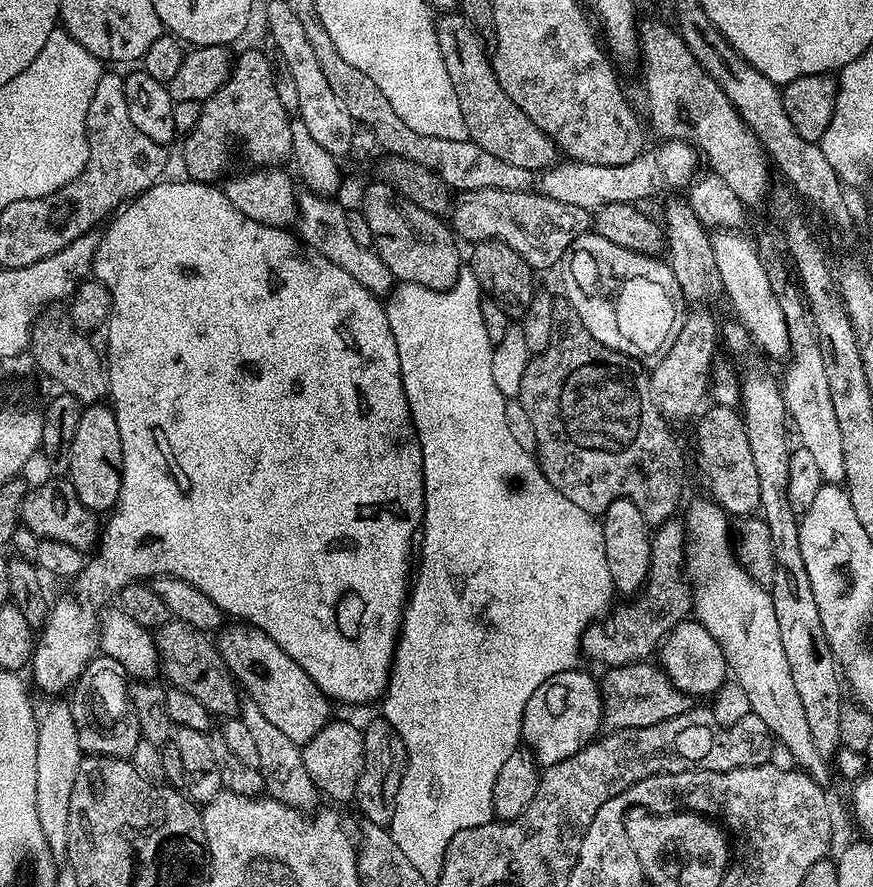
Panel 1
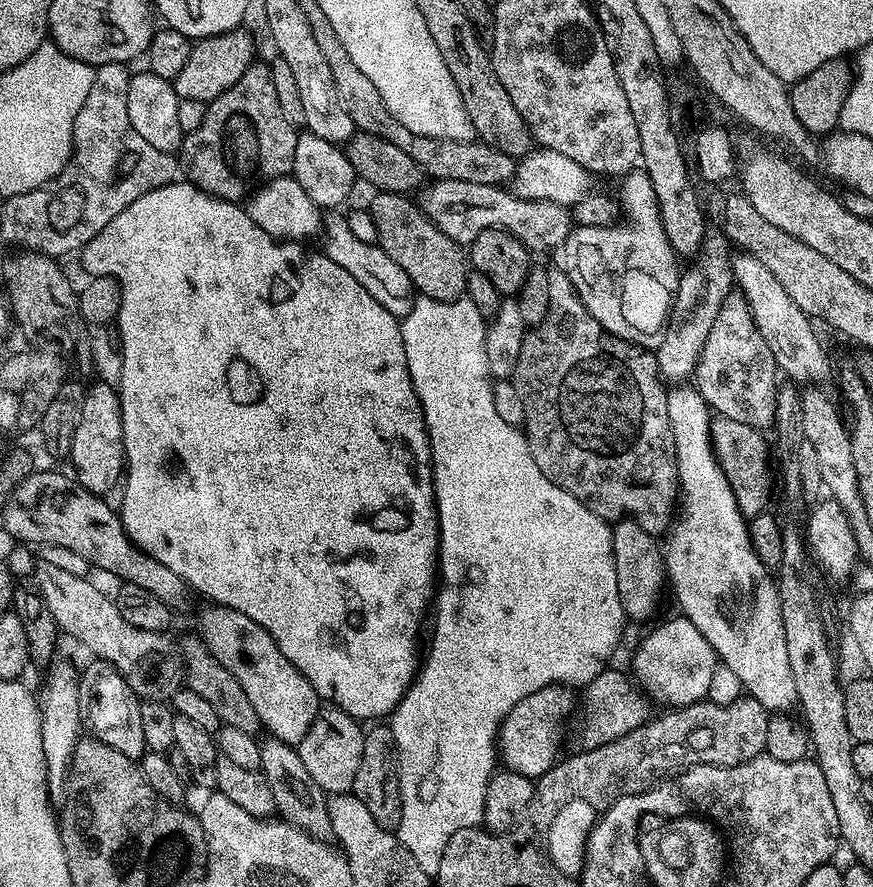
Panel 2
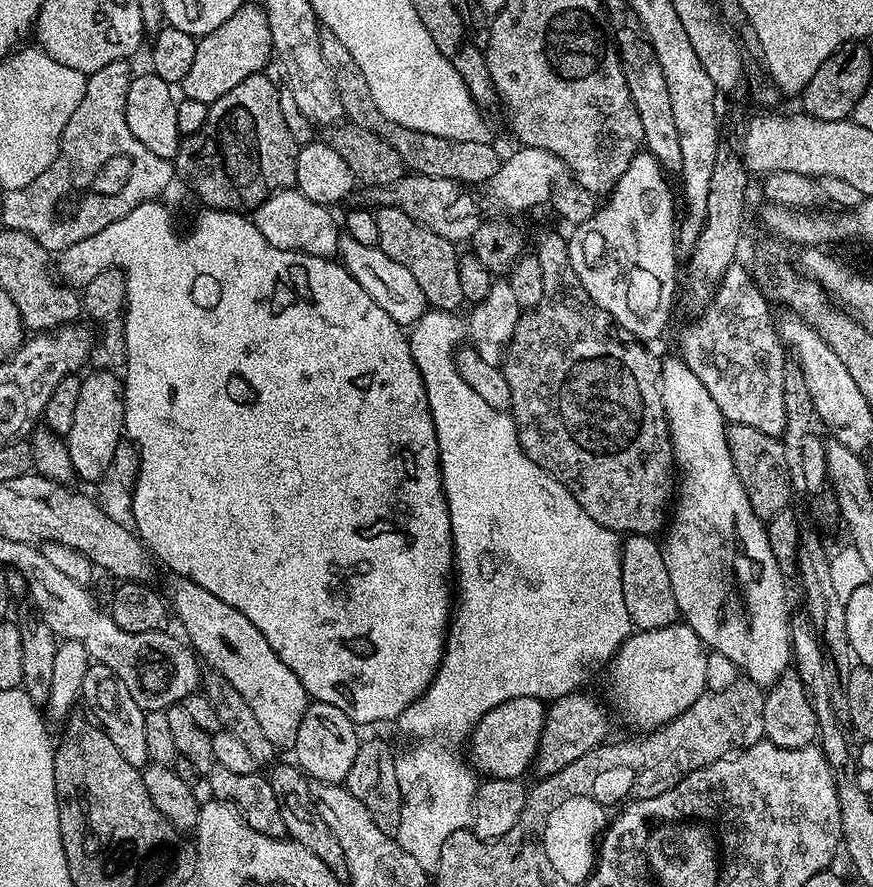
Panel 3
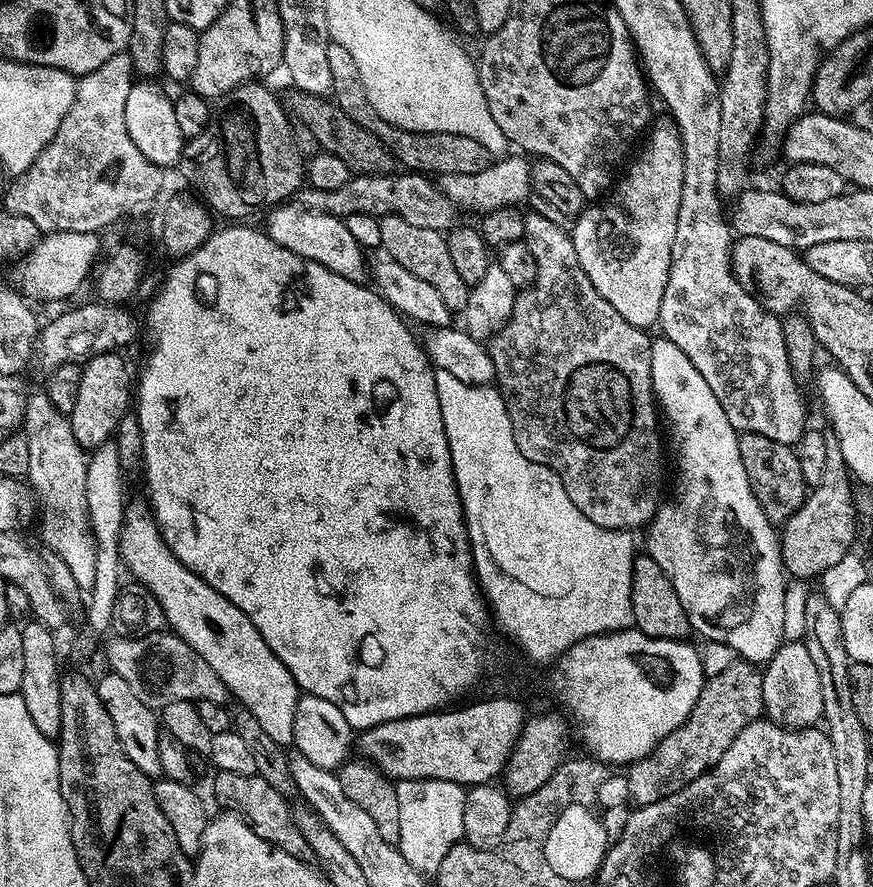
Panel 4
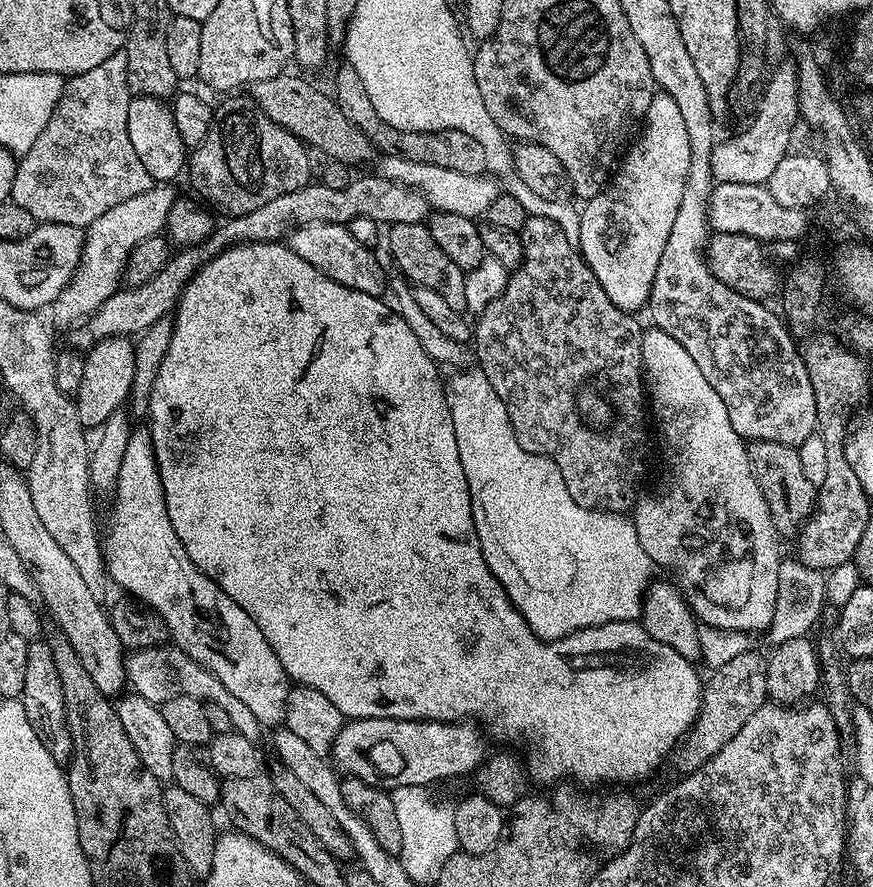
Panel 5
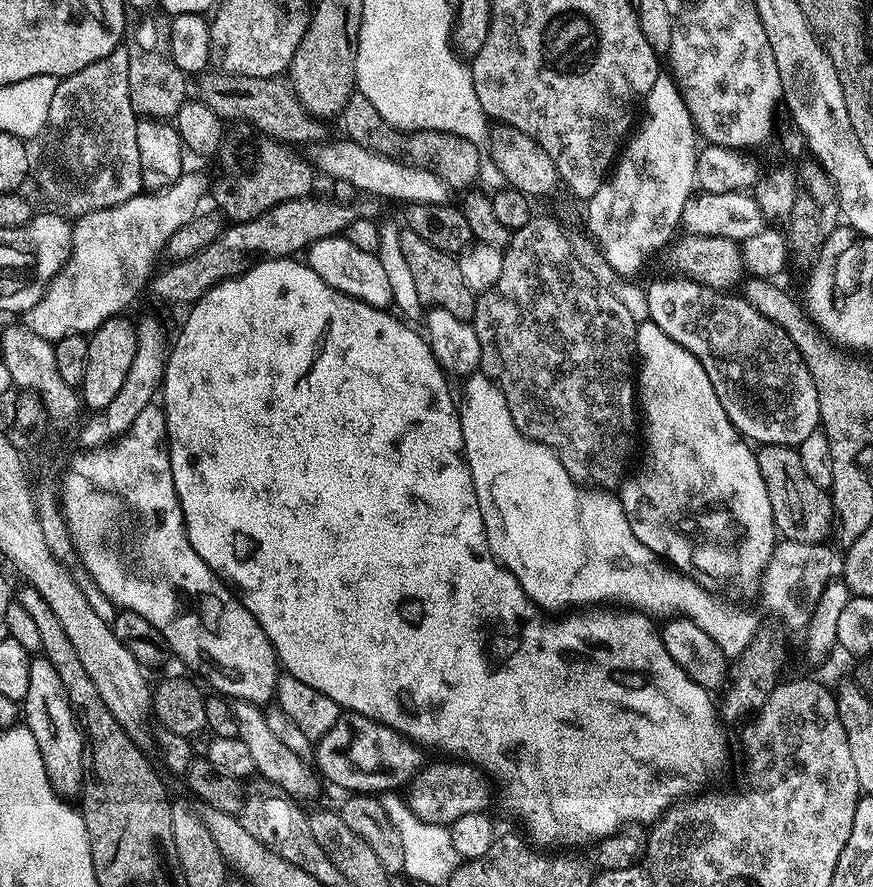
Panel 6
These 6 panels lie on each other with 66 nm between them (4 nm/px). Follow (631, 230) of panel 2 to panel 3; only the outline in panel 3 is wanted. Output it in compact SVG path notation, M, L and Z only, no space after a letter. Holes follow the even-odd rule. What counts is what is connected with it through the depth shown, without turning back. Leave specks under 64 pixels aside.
M641 150L630 162L630 166L626 166L626 174L622 174L622 178L618 178L618 182L612 187L610 195L607 197L608 204L601 203L597 207L596 212L590 218L586 218L586 222L575 225L571 229L572 236L567 237L568 253L570 254L570 266L574 270L574 274L578 274L578 282L582 282L582 286L586 290L586 294L590 294L590 298L602 310L606 310L606 314L610 314L610 318L618 325L619 328L629 332L638 340L645 342L653 342L664 332L664 327L668 324L668 319L672 316L672 303L676 300L676 248L678 249L678 204L676 212L676 204L672 201L672 188L668 185L669 177L666 175L664 167L657 163L656 159L646 150Z

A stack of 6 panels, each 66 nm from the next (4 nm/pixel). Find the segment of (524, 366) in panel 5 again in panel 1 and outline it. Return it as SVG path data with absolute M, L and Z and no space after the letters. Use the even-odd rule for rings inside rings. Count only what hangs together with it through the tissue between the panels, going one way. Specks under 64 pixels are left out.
M567 302L554 303L554 326L550 329L550 342L546 350L535 353L529 359L526 366L526 374L522 374L522 386L520 387L519 402L530 414L530 422L534 426L534 438L536 439L536 452L538 453L538 463L540 469L544 472L544 477L554 485L558 491L574 506L582 506L582 510L593 514L602 514L608 509L610 502L615 500L629 500L642 510L642 518L646 518L649 526L659 526L675 517L676 507L680 504L680 495L684 492L684 452L680 449L678 441L672 437L669 421L665 420L660 414L660 409L652 401L652 386L649 373L644 372L645 365L639 360L633 360L632 357L622 354L618 350L610 350L610 346L602 346L586 326L582 326L582 318L572 309L571 304Z

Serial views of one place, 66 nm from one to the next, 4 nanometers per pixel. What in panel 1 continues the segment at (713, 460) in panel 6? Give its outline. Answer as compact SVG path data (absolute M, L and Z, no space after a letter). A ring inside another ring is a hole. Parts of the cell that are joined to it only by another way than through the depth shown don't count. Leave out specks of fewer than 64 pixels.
M703 499L694 501L688 508L684 545L684 567L686 579L692 589L692 612L695 619L712 635L714 642L722 646L722 654L735 683L740 684L742 690L746 690L746 698L750 698L751 713L762 718L773 737L789 748L799 771L805 772L817 784L827 785L830 764L818 750L818 746L814 746L814 737L806 723L806 714L802 710L802 702L798 699L798 690L794 686L794 677L790 674L790 666L786 662L786 650L782 650L782 638L778 635L778 618L774 614L772 593L765 585L758 583L736 559L728 513L715 500Z

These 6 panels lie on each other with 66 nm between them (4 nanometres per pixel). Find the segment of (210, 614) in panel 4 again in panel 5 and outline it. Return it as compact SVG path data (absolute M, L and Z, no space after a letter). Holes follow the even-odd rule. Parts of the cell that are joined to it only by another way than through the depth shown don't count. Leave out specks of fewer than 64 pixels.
M146 430L131 433L121 470L132 472L132 476L128 476L132 488L124 488L123 504L144 504L144 512L152 508L152 528L136 528L136 532L124 528L124 536L120 536L120 528L116 528L116 536L112 536L116 553L103 555L107 579L125 588L129 597L153 608L162 622L166 622L171 643L210 670L234 698L246 702L265 729L283 725L290 687L286 670L282 662L278 662L278 654L274 654L270 642L262 638L262 630L254 626L254 618L205 572L198 570L198 566L190 562L182 542L178 542L166 510L156 455L152 453L152 435Z

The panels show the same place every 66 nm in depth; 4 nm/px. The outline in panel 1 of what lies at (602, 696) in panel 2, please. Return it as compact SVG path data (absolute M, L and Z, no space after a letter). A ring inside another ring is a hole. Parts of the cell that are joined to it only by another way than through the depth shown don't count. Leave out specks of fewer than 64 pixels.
M637 662L623 664L617 668L608 668L603 680L599 681L604 698L605 729L621 732L627 728L645 728L658 722L666 722L666 718L678 718L678 714L686 714L694 707L693 697L686 695L665 674L656 662Z

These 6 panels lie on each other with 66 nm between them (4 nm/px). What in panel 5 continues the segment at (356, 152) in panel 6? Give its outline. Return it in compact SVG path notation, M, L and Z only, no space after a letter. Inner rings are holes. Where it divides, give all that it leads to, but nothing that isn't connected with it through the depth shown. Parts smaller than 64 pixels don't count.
M384 156L381 159L379 175L390 182L398 182L402 186L417 188L428 199L435 211L462 214L466 218L476 220L487 213L490 202L502 195L497 181L491 175L470 176L458 174L456 170L445 170L442 166L429 166L426 162L406 162L406 158Z

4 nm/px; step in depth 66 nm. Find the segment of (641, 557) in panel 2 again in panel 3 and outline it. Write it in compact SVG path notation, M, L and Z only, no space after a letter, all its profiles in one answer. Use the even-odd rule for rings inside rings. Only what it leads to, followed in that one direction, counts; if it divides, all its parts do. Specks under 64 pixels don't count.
M629 535L622 544L620 565L626 610L630 610L632 623L639 631L653 632L681 619L678 602L674 602L674 590L670 590L670 573L666 570L664 549L653 537Z

